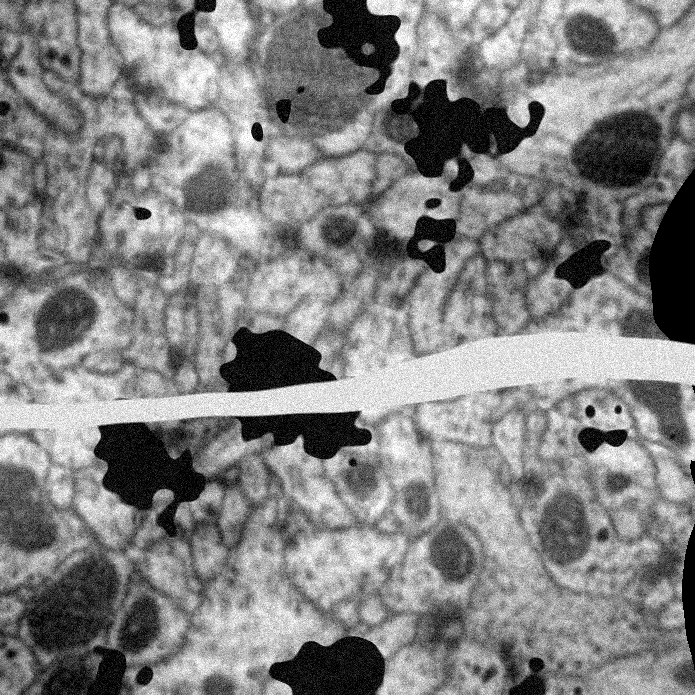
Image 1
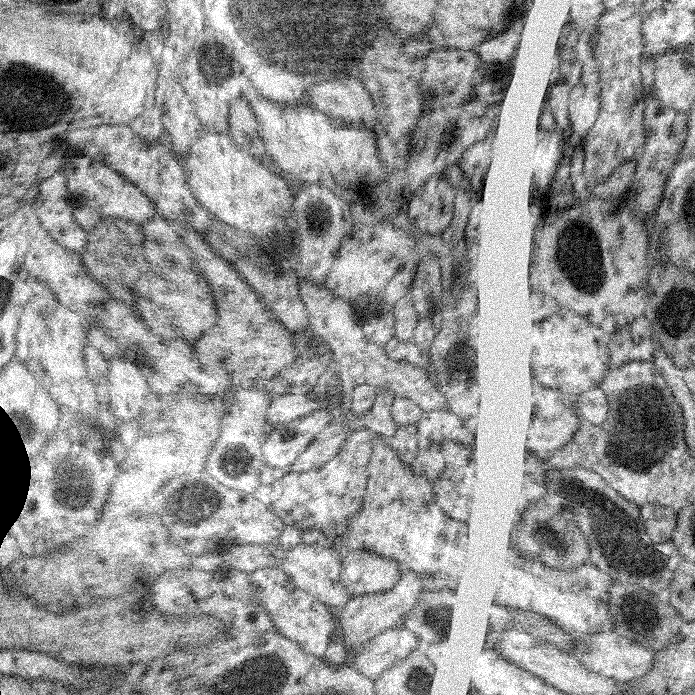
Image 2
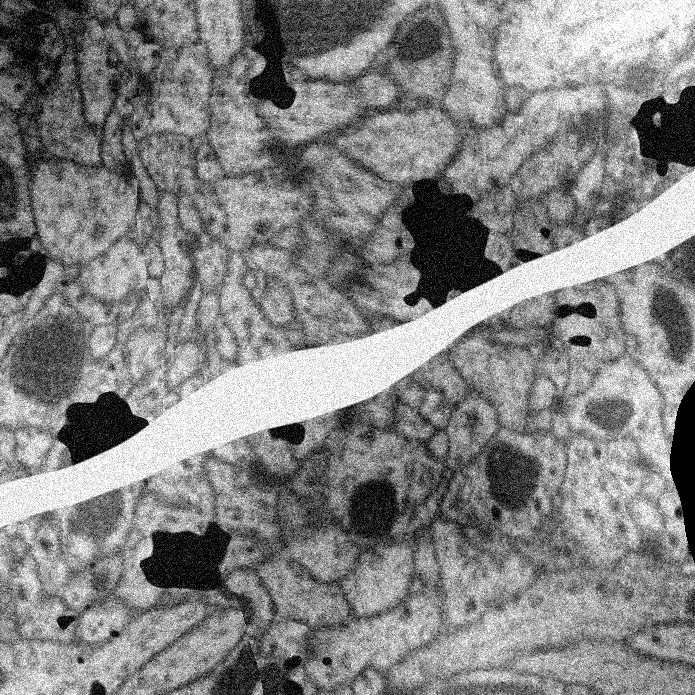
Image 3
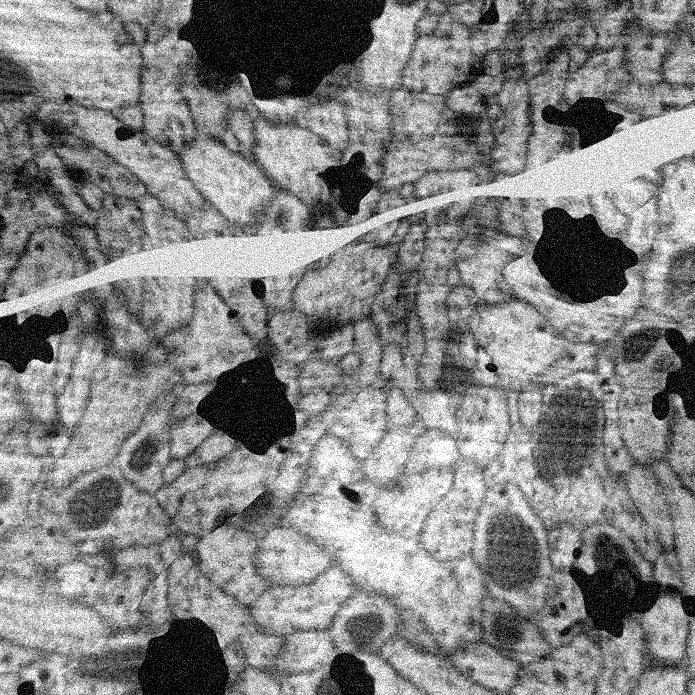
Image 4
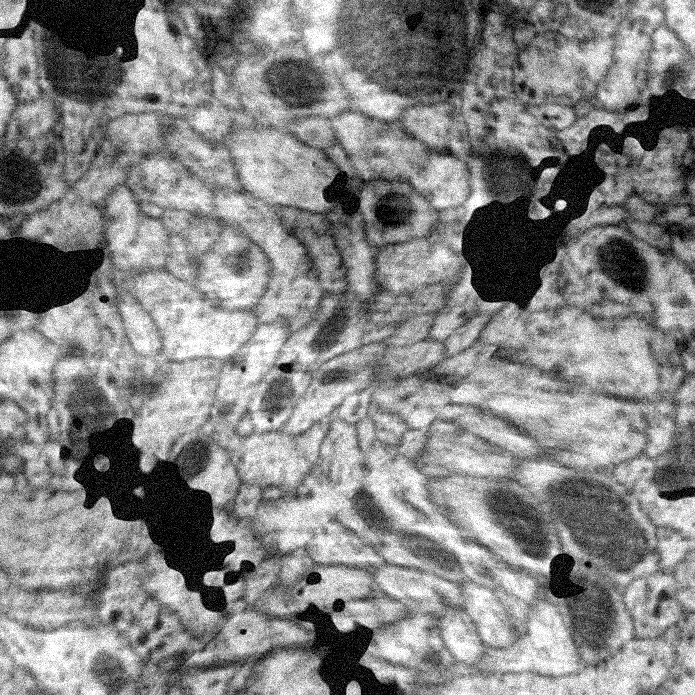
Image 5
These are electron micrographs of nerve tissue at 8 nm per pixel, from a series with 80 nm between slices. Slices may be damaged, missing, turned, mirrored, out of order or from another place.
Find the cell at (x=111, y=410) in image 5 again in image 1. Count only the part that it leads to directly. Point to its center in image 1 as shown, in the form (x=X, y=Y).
(x=571, y=533)

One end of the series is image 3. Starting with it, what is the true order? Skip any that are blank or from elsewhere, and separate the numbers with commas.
3, 4, 2, 1, 5

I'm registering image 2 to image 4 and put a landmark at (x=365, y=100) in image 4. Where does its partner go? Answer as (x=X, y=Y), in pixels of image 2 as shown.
(x=390, y=72)

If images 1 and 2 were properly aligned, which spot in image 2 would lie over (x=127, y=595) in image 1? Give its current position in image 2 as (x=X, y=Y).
(x=567, y=515)

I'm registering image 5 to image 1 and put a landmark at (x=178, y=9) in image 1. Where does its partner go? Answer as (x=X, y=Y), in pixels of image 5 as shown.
(x=552, y=22)

